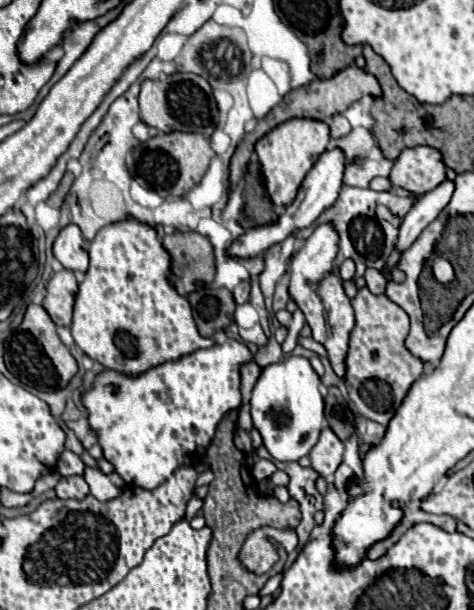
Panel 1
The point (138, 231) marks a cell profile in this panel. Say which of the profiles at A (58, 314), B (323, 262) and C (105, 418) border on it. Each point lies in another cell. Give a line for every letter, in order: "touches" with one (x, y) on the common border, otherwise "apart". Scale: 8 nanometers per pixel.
A: touches (73, 303)
B: apart
C: touches (154, 366)

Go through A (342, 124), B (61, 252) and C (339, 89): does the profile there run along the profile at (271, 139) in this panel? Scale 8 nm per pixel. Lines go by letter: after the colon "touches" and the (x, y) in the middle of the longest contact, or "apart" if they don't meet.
A: touches (329, 131)
B: apart
C: touches (282, 123)

